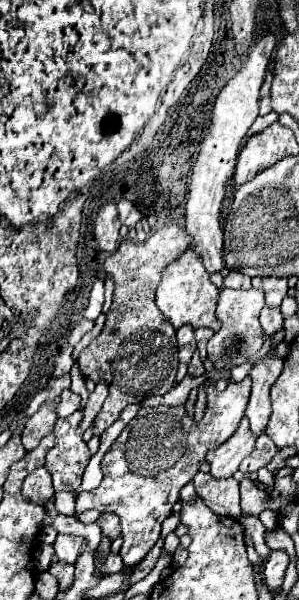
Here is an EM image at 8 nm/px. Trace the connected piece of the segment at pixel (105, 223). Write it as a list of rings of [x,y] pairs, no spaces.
[[[116,203],[102,205],[94,221],[94,235],[102,251],[112,253],[118,247],[118,237],[120,237],[118,231],[120,231],[120,219],[118,219]]]

